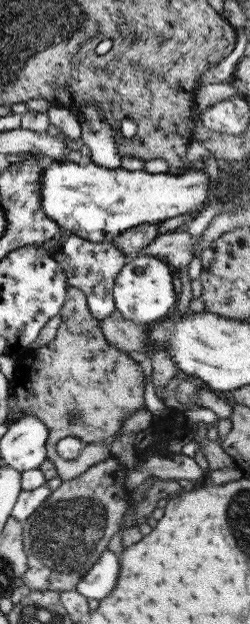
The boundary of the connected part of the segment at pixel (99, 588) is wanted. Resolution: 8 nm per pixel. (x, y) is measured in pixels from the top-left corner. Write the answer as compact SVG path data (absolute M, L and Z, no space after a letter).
M107 549L76 584L77 592L87 598L103 600L115 588L119 576L119 560Z

